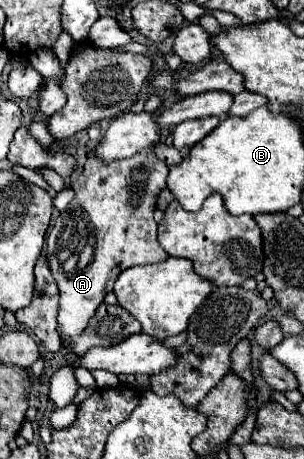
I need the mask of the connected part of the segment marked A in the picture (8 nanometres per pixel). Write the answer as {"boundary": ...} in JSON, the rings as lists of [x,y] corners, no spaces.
{"boundary":[[[95,150],[87,154],[83,172],[71,182],[75,196],[69,202],[67,210],[61,212],[59,218],[55,218],[53,228],[47,236],[47,262],[61,294],[57,316],[59,322],[57,332],[61,340],[71,340],[85,332],[95,310],[103,302],[105,294],[113,290],[113,284],[123,270],[137,264],[157,264],[167,260],[167,252],[157,242],[157,222],[153,220],[155,202],[161,188],[165,188],[167,176],[169,176],[167,164],[157,160],[153,150],[143,150],[131,158],[113,162],[103,162],[95,154]]]}

